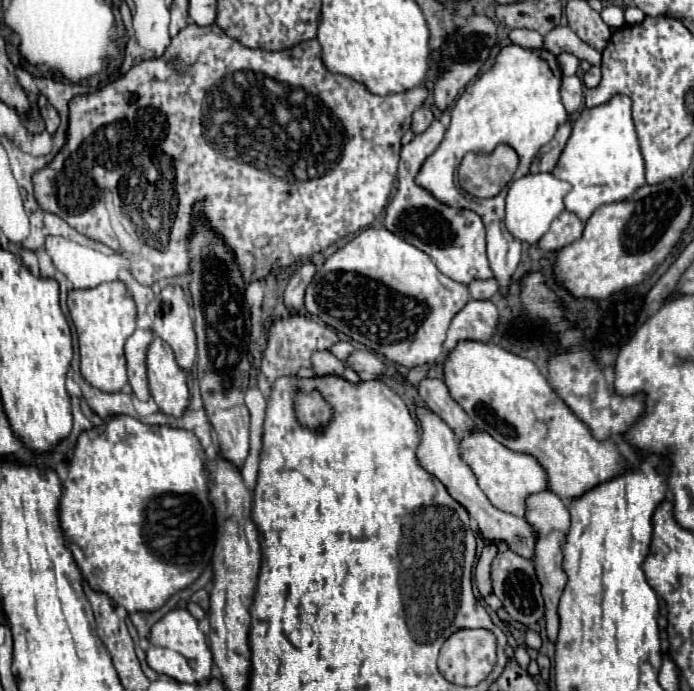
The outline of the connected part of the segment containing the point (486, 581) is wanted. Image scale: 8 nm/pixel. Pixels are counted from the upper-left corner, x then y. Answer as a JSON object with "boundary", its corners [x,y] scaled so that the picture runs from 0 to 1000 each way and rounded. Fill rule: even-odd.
{"boundary":[[[699,789],[699,792],[696,792],[696,800],[693,800],[693,806],[690,806],[690,812],[686,815],[684,845],[690,849],[690,855],[693,855],[696,864],[699,864],[702,858],[707,858],[705,818],[707,818],[713,800],[716,800],[716,792],[713,792],[713,789]]]}

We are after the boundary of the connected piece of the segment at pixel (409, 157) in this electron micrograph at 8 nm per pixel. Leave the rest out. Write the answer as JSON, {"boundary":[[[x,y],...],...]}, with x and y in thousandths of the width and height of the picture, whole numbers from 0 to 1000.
{"boundary":[[[627,172],[624,181],[610,195],[598,195],[589,210],[578,213],[578,236],[575,236],[575,256],[572,256],[575,271],[563,294],[555,300],[555,331],[578,343],[581,349],[598,355],[610,366],[615,366],[638,398],[650,401],[659,410],[676,412],[684,404],[699,407],[710,401],[699,366],[696,320],[687,311],[682,311],[682,317],[670,317],[664,302],[635,294],[615,274],[598,265],[598,256],[607,247],[612,230],[633,213],[638,195],[641,195],[641,184],[635,181],[633,172]]]}

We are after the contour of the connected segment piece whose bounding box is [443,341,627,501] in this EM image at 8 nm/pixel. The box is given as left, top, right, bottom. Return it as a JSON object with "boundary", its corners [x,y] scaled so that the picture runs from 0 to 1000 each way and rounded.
{"boundary":[[[661,493],[638,520],[638,543],[647,572],[682,612],[728,647],[768,658],[791,687],[791,708],[811,725],[840,716],[901,679],[889,641],[854,635],[846,615],[820,595],[762,520],[713,496]]]}

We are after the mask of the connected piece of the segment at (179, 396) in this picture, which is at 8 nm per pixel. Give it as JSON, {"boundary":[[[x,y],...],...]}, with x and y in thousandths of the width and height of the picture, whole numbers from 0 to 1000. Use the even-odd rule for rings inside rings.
{"boundary":[[[220,488],[212,505],[212,546],[218,575],[241,601],[261,601],[272,583],[269,540],[258,534],[246,502]]]}

